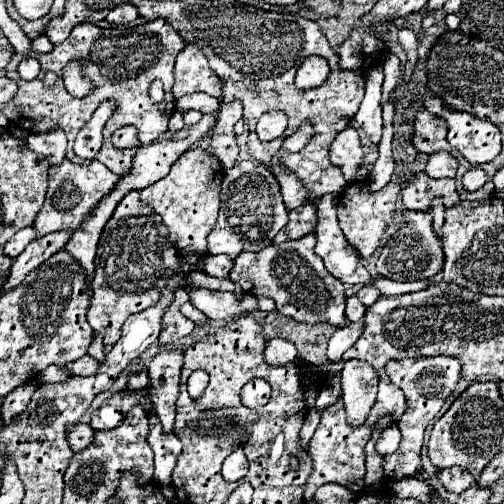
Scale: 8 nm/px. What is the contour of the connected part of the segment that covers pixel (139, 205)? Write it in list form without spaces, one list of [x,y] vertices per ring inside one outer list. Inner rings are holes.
[[[138,192],[126,194],[100,236],[92,278],[94,296],[88,308],[88,322],[96,334],[104,336],[108,348],[118,342],[120,328],[130,314],[142,312],[158,302],[162,286],[166,286],[166,278],[174,270],[178,270],[178,250],[168,242],[168,230],[162,218],[140,200]]]

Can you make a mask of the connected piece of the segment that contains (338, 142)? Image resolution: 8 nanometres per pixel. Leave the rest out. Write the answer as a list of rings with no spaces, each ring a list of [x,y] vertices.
[[[352,126],[342,130],[338,138],[332,142],[330,162],[342,170],[346,182],[356,180],[356,172],[364,164],[364,152],[360,146],[360,136]]]

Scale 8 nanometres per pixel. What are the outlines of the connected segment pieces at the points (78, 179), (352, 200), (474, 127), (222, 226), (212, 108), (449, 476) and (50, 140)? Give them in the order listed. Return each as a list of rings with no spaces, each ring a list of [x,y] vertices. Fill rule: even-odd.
[[[64,160],[60,166],[50,166],[48,170],[50,174],[50,186],[46,192],[46,200],[42,210],[38,212],[32,228],[36,230],[38,238],[46,236],[50,232],[58,232],[58,230],[76,230],[84,216],[90,214],[90,210],[118,184],[120,176],[110,172],[102,162],[94,160],[88,166],[78,166],[70,160]]]
[[[360,184],[360,190],[344,190],[338,202],[338,220],[340,220],[340,228],[344,230],[346,240],[360,252],[362,258],[368,258],[382,240],[382,234],[386,232],[386,228],[392,224],[394,214],[396,214],[396,202],[398,202],[398,194],[402,190],[402,184],[388,184],[384,186],[380,192],[370,192],[368,184]]]
[[[426,90],[426,94],[420,96],[420,102],[424,104],[424,108],[428,108],[430,112],[436,112],[436,115],[446,121],[448,142],[454,148],[458,148],[470,164],[474,166],[484,164],[494,160],[500,154],[500,146],[502,146],[500,130],[494,124],[482,122],[470,114],[446,110],[442,106],[442,100],[434,98],[430,90]]]
[[[244,160],[224,172],[220,190],[220,216],[208,234],[208,254],[226,254],[236,260],[242,252],[260,252],[272,244],[272,238],[288,224],[288,210],[282,204],[278,182],[264,164]]]
[[[190,94],[176,100],[176,110],[188,112],[188,110],[200,110],[204,114],[218,114],[218,100],[210,98],[206,94]]]
[[[446,468],[446,470],[440,470],[438,474],[438,480],[442,482],[442,486],[452,492],[452,494],[462,494],[470,484],[474,484],[476,480],[470,478],[470,474],[466,474],[466,470],[462,468]]]
[[[60,128],[42,134],[30,134],[26,146],[38,154],[44,154],[50,164],[60,164],[66,156],[66,134]]]

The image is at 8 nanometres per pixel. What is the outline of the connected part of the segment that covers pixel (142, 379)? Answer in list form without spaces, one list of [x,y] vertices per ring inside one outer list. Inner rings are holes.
[[[144,368],[144,370],[140,370],[140,372],[136,372],[136,374],[132,374],[130,378],[128,378],[128,388],[132,390],[132,388],[142,388],[142,386],[146,386],[150,380],[148,380],[148,370]]]

